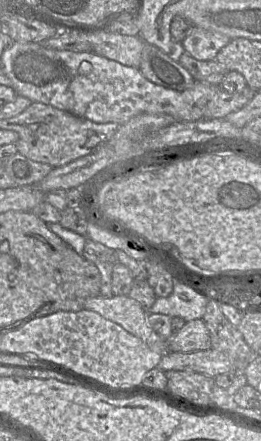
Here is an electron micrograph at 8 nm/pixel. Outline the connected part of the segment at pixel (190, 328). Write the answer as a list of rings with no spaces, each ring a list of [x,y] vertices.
[[[203,319],[187,321],[168,342],[170,352],[193,352],[211,348],[211,338]]]

